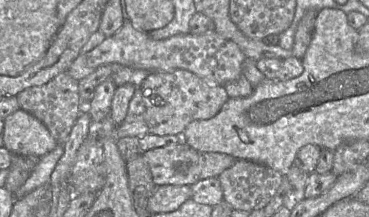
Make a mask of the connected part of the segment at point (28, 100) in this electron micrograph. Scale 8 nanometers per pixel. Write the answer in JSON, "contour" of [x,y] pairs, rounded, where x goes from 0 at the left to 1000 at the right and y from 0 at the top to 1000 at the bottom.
{"contour":[[[182,327],[160,336],[122,387],[79,401],[46,438],[54,498],[108,553],[160,668],[173,668],[211,539],[230,507],[214,433],[214,373]]]}

